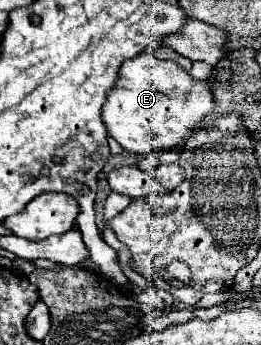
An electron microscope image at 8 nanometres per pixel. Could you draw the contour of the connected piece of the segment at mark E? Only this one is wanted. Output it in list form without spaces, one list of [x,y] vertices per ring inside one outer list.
[[[140,53],[124,61],[116,85],[108,91],[102,121],[108,137],[114,137],[130,153],[158,153],[178,145],[194,125],[216,107],[208,83],[194,81],[178,63],[160,61]]]

